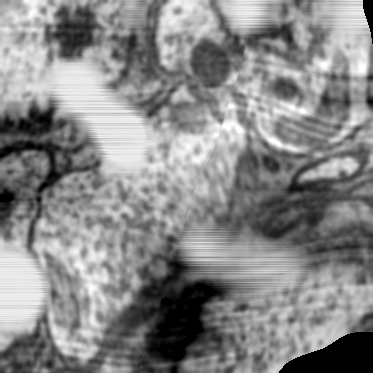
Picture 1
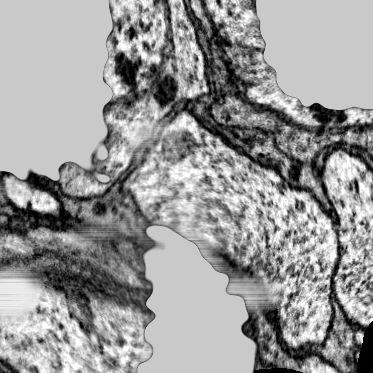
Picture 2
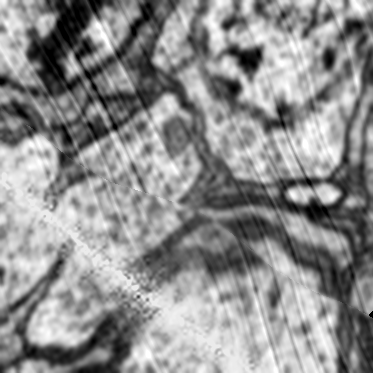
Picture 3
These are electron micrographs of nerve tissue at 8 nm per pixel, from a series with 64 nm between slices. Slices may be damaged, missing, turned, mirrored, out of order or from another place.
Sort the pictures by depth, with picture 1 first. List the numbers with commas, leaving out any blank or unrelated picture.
1, 2, 3

